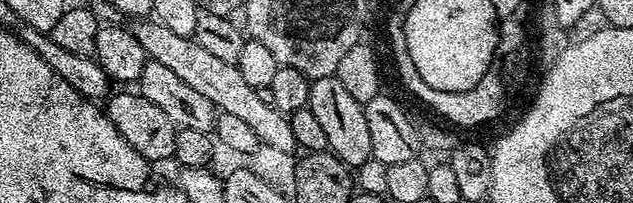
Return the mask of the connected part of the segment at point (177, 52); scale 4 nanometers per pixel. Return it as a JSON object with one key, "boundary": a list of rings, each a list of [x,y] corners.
{"boundary":[[[156,20],[135,22],[138,23],[133,23],[132,29],[136,40],[144,44],[147,59],[165,64],[172,73],[180,76],[180,80],[184,80],[184,84],[190,85],[195,92],[201,92],[221,113],[245,120],[252,127],[252,132],[256,132],[259,143],[272,145],[273,148],[286,153],[295,153],[298,141],[296,136],[292,136],[289,117],[281,114],[274,107],[273,102],[265,102],[260,100],[260,96],[256,96],[256,88],[252,88],[252,84],[247,84],[244,76],[240,76],[240,68],[237,64],[218,59],[215,55],[209,54],[205,48],[200,48],[200,44],[196,44],[193,38],[176,36],[176,32],[164,28],[164,24]]]}

